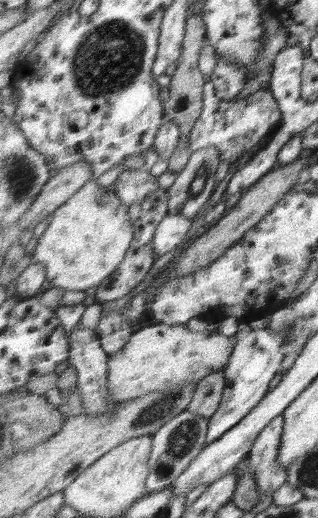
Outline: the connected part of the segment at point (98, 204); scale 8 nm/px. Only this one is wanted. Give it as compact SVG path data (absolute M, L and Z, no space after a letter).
M91 182L51 215L51 225L33 248L34 260L48 268L48 280L64 290L100 286L119 270L135 241L130 207L111 187Z

